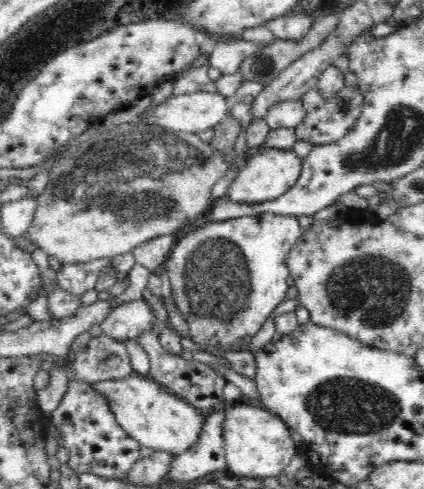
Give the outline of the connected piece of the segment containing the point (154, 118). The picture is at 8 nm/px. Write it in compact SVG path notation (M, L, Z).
M195 92L168 98L153 110L144 124L157 125L170 132L189 132L199 134L214 129L230 113L231 100L219 92Z

